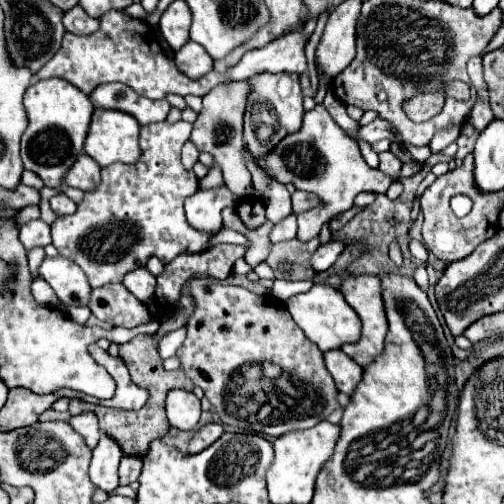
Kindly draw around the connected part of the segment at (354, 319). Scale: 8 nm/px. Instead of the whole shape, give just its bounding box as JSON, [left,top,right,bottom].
[284,284,360,352]

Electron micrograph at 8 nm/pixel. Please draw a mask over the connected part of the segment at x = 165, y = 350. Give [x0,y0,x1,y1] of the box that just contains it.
[158,328,184,358]

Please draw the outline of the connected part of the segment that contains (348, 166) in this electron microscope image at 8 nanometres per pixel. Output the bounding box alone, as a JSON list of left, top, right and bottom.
[264,104,394,242]

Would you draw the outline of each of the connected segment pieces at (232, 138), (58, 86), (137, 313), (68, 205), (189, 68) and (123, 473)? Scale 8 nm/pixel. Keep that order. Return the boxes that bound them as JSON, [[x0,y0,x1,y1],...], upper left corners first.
[[190,80,252,198],[22,78,94,186],[88,284,152,328],[50,194,76,216],[174,42,212,78],[118,456,142,486]]

